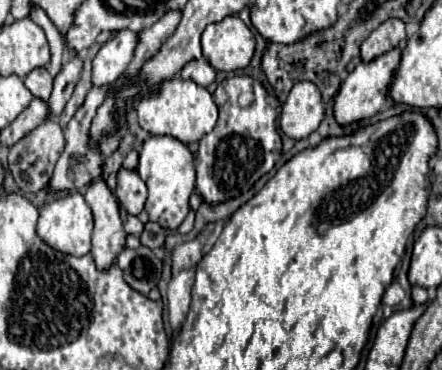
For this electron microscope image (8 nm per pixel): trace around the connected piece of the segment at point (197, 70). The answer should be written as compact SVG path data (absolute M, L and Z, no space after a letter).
M200 58L200 60L190 60L190 62L182 68L180 76L186 78L186 80L194 80L194 82L200 84L200 86L208 86L208 84L214 82L216 70L214 70L204 58Z

